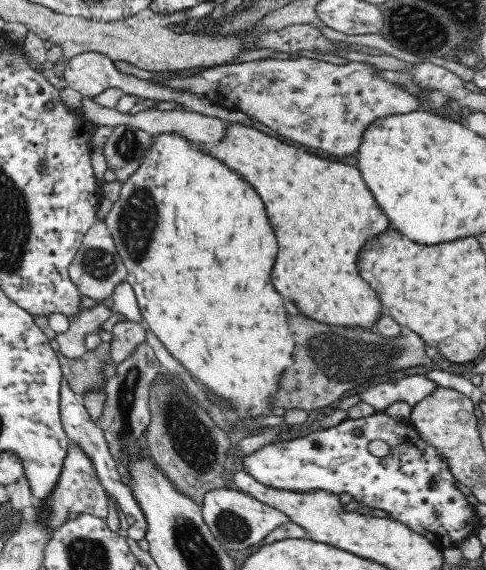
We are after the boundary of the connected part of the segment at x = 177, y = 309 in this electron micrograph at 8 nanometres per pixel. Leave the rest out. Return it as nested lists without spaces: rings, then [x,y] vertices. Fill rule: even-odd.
[[[168,132],[153,136],[149,149],[144,152],[140,166],[121,182],[119,195],[120,198],[114,202],[112,210],[104,221],[110,235],[112,235],[114,247],[127,268],[126,280],[135,290],[145,326],[156,334],[168,352],[176,360],[179,360],[200,384],[206,386],[210,392],[226,398],[235,408],[237,418],[254,418],[260,414],[270,415],[273,409],[270,402],[272,402],[274,392],[278,390],[278,378],[284,368],[294,364],[292,360],[294,340],[288,334],[288,314],[284,310],[284,300],[276,292],[276,288],[272,286],[272,280],[270,280],[272,278],[270,272],[276,262],[278,246],[276,246],[276,238],[274,238],[274,232],[268,222],[264,202],[260,200],[260,196],[252,190],[250,184],[246,184],[242,180],[242,176],[238,176],[238,173],[227,164],[214,158],[208,152],[206,153],[202,147],[194,146],[192,141],[188,141],[188,137]]]

